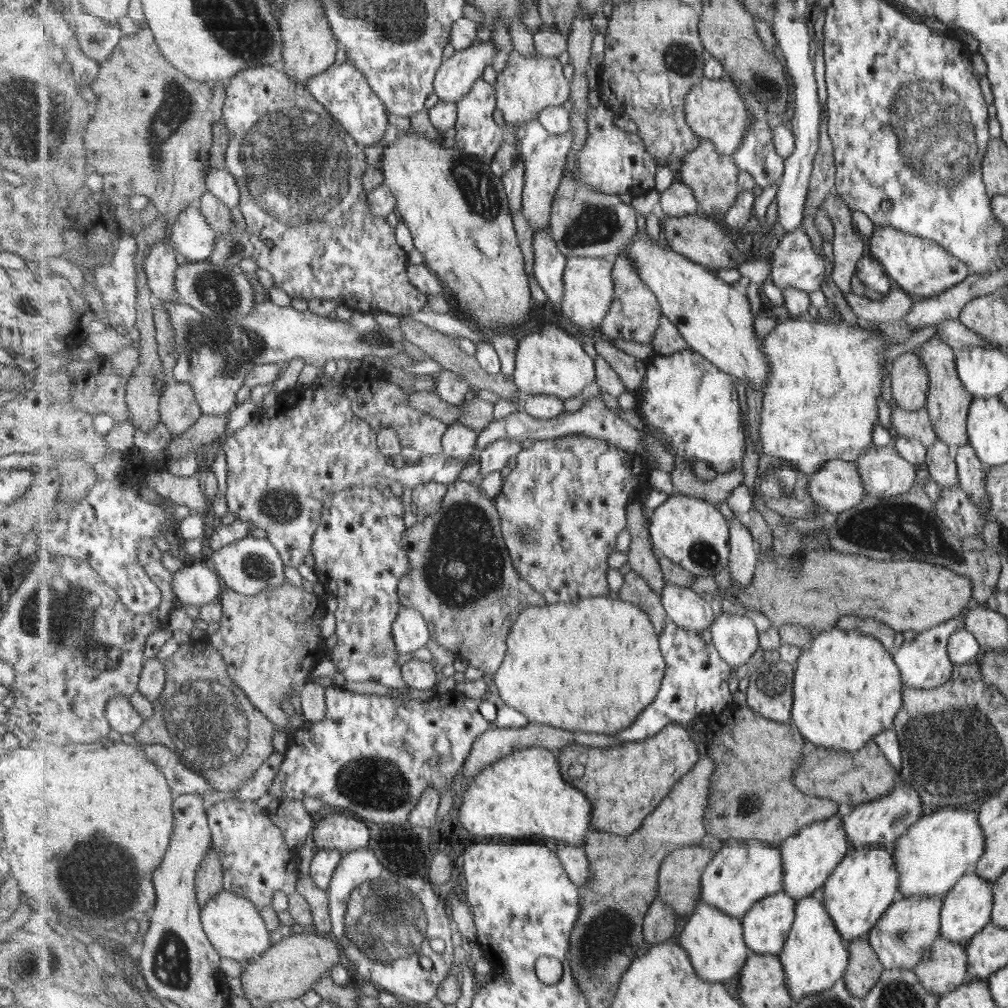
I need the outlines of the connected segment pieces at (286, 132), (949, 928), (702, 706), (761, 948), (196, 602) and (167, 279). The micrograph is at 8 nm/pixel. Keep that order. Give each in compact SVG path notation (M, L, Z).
M257 65L238 72L226 87L226 104L223 109L223 122L230 130L228 151L226 152L226 166L237 179L240 186L240 210L248 222L247 231L254 244L252 260L259 268L273 274L274 283L283 289L291 298L303 297L307 300L330 300L339 306L347 307L354 313L373 314L387 312L397 316L410 315L421 311L429 296L415 288L409 282L407 266L410 262L408 253L397 244L395 229L385 218L375 214L368 203L368 192L364 187L364 174L370 165L364 151L365 146L359 146L355 139L343 128L343 125L334 119L332 114L312 95L309 88L300 82L291 80L291 77L277 65Z
M967 872L958 883L946 893L942 899L942 910L940 915L939 937L959 947L964 947L968 940L982 930L990 922L993 907L994 894L991 892L991 882L985 881L972 872Z
M669 619L660 636L660 648L662 655L666 657L667 665L662 687L654 703L650 704L629 728L613 734L624 744L650 739L671 723L693 727L699 714L710 715L733 702L733 694L729 690L733 668L723 660L713 642L705 642L699 632L681 628Z
M787 892L760 900L742 918L751 952L780 955L796 919L797 901Z
M207 560L187 563L175 573L172 591L184 606L205 606L213 604L220 598L223 588L221 576L216 573Z
M156 242L143 260L144 272L147 273L147 284L151 292L160 300L177 301L176 270L180 264L175 260L176 249L169 243Z

